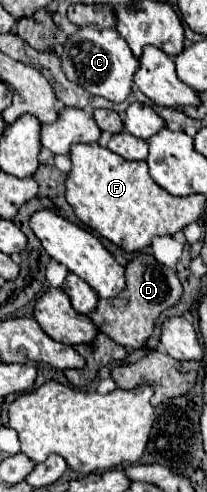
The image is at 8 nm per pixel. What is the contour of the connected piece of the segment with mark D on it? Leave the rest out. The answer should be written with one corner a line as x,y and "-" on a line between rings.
138,252
136,258
126,266
126,288
120,296
104,300
98,300
98,308
90,314
92,322
100,326
104,334
108,334
116,344
124,348
144,348
148,338
154,332
158,316
176,306
182,298
182,284
170,268
162,266
152,254

